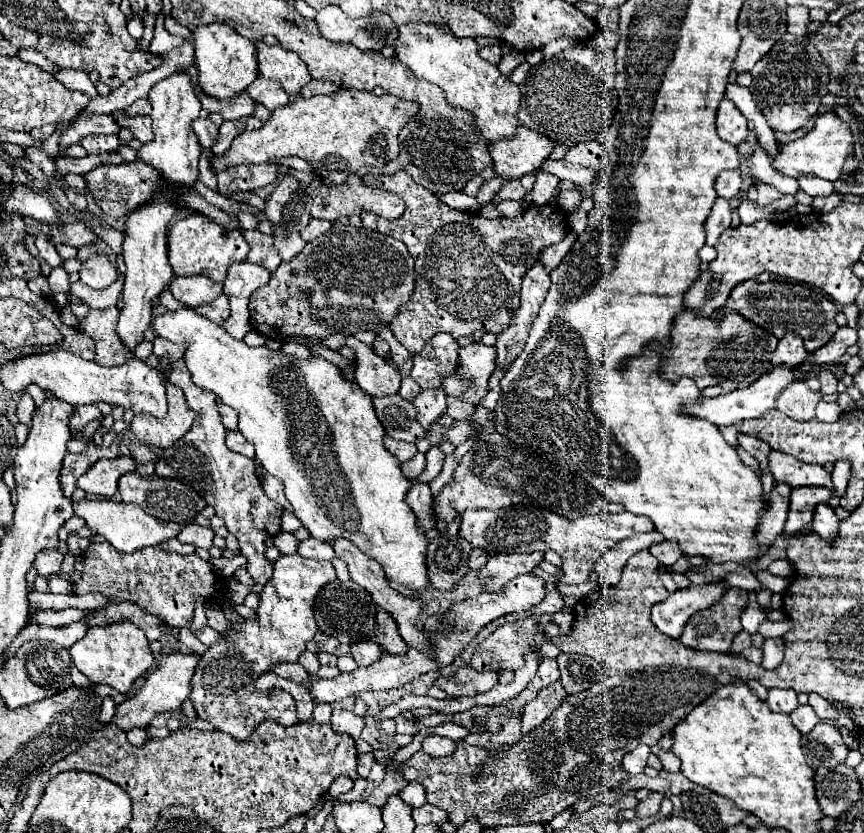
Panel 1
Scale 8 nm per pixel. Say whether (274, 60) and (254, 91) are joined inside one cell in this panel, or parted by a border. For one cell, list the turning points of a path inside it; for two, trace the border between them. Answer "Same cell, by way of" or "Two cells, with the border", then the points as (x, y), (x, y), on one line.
Two cells, with the border (260, 76), (281, 83), (290, 100)

